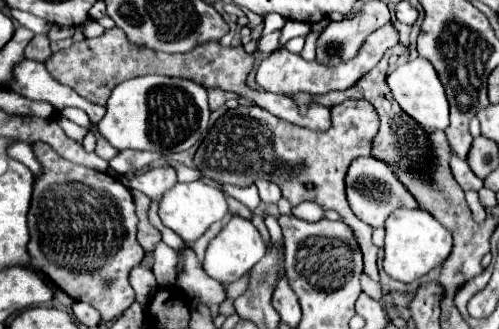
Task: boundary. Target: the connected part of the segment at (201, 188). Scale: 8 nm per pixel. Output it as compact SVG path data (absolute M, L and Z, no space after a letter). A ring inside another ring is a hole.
M178 182L172 190L168 190L164 194L158 216L164 226L168 226L176 234L180 234L180 238L184 242L192 244L210 228L210 224L222 220L226 216L226 212L228 212L228 204L226 204L224 194L218 188L212 188L202 182L188 182L188 184Z

